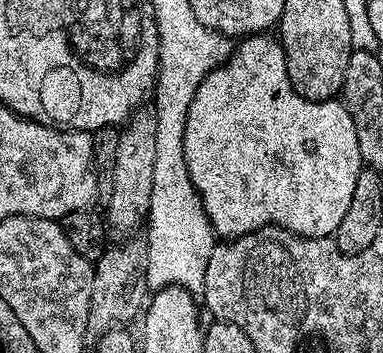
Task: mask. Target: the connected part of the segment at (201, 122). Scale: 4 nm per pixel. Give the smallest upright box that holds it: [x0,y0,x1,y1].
[183,35,363,238]

